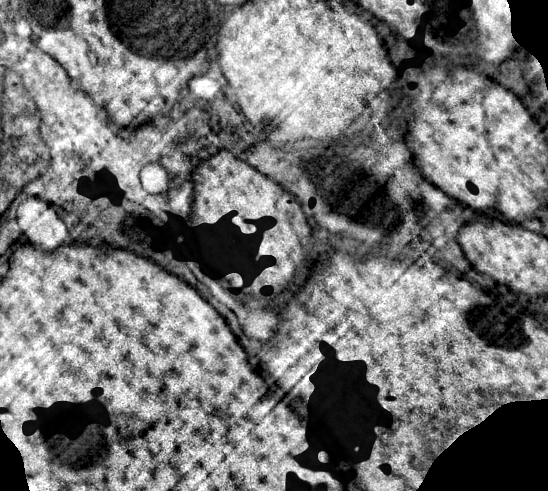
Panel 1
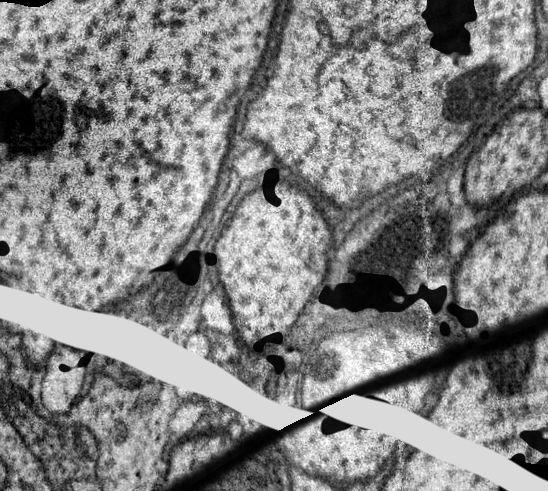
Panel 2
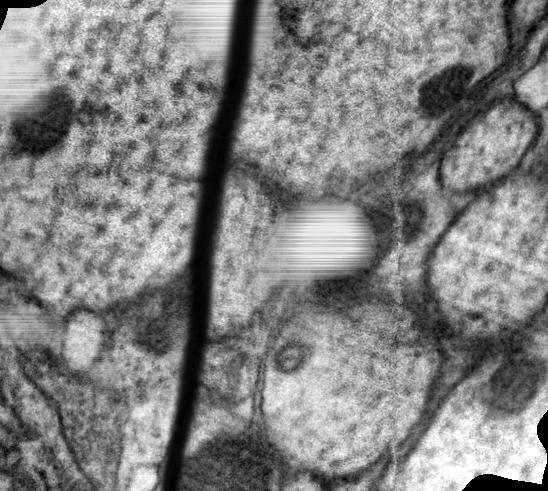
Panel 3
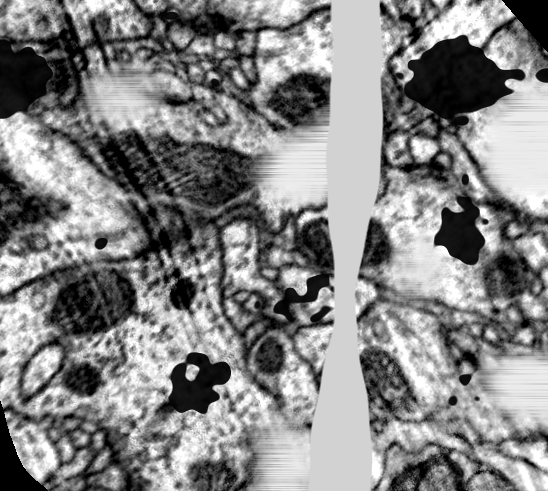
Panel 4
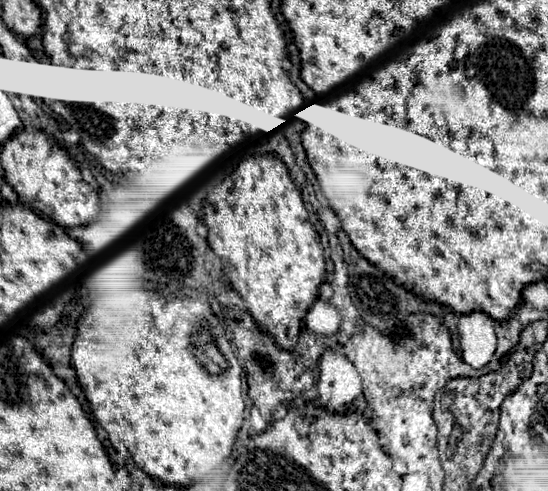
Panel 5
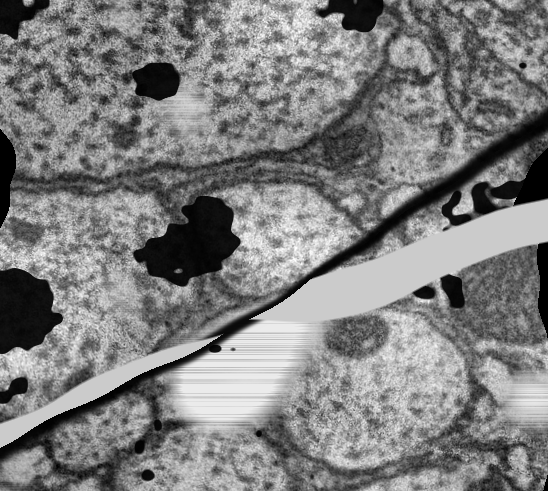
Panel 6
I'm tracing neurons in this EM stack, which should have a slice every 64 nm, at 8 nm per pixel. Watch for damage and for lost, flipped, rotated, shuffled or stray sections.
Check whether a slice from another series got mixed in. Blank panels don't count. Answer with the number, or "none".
4

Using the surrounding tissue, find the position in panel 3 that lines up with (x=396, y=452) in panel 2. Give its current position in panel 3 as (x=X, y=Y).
(x=389, y=452)

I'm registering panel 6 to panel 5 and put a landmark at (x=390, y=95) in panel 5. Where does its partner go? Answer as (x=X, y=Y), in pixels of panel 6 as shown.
(x=195, y=84)

